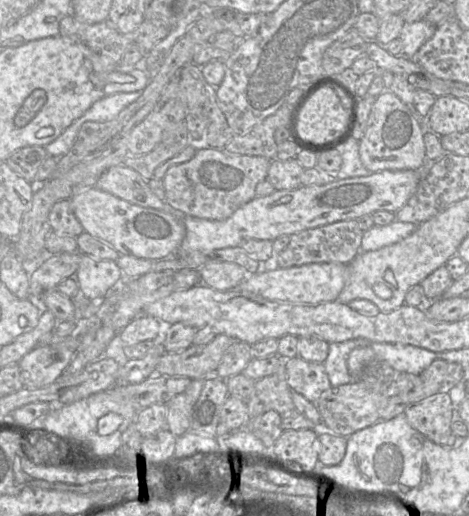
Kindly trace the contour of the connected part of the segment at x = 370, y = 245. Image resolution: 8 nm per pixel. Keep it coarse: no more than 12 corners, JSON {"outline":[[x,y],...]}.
{"outline":[[396,219],[363,233],[360,252],[375,251],[411,235],[416,224]]}

